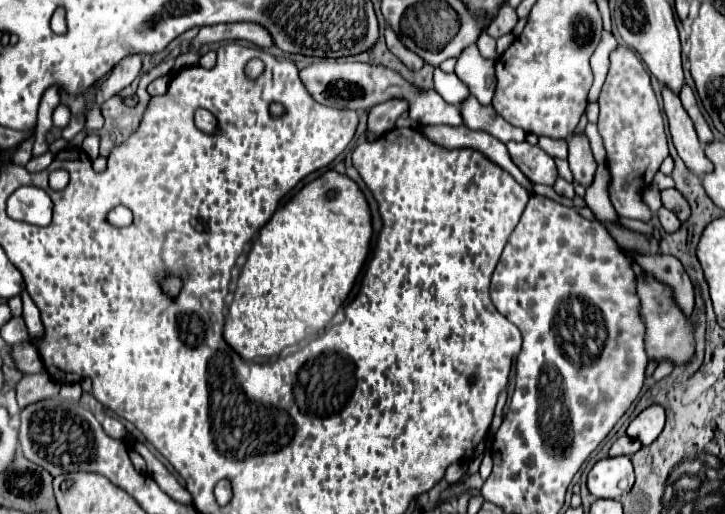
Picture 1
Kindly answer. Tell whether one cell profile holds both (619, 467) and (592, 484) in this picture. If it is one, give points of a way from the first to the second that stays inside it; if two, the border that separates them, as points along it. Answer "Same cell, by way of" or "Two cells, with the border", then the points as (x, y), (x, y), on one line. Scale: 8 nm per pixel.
Same cell, by way of (594, 484)

